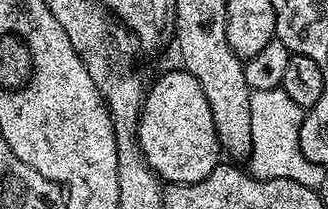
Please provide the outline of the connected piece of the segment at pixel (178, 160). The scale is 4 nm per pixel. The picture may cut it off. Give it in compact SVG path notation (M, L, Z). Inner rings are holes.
M182 67L175 68L147 86L140 121L136 125L136 141L140 144L145 163L161 182L189 185L206 179L206 175L221 164L222 150L214 131L210 103L206 103L198 79Z

